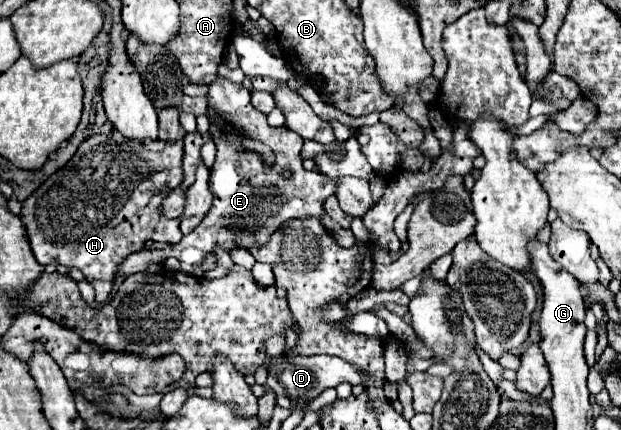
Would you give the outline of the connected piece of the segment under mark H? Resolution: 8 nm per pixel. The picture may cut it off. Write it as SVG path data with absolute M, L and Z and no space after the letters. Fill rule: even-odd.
M96 134L82 142L74 158L56 174L52 174L24 204L20 220L28 232L32 254L40 264L64 264L82 270L88 282L94 284L98 302L104 302L112 290L118 262L128 254L142 250L146 238L166 244L178 244L182 232L178 220L168 220L158 214L158 202L166 190L174 190L182 182L182 142L126 142L122 134Z

